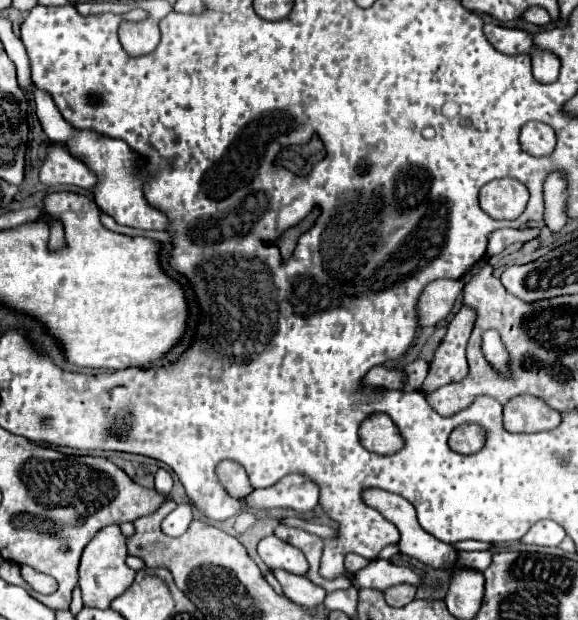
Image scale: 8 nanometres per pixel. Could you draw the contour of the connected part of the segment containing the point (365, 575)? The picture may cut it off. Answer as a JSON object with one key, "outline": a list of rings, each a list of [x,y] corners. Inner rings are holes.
{"outline":[[[375,560],[375,562],[367,564],[359,572],[355,572],[355,578],[353,578],[353,586],[357,590],[361,590],[361,588],[387,590],[389,586],[403,584],[403,582],[419,586],[421,578],[415,572],[411,572],[409,568],[395,566],[395,564],[387,562],[387,560]]]}

